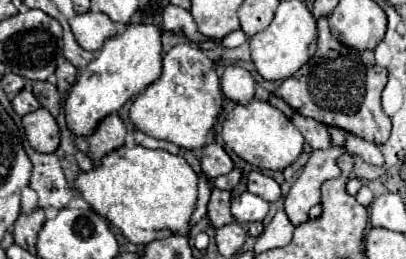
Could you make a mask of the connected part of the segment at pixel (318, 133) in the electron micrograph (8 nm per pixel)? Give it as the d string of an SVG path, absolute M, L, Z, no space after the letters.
M294 114L292 116L292 124L302 132L304 140L312 146L312 148L330 148L330 136L328 136L328 130L322 122L316 122L312 118L304 118L300 114Z

